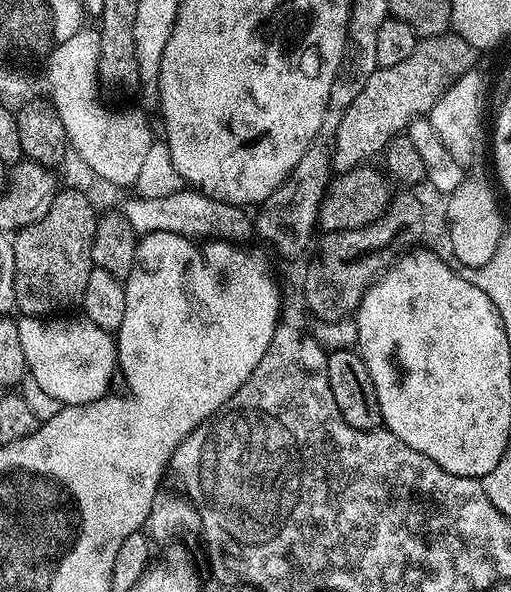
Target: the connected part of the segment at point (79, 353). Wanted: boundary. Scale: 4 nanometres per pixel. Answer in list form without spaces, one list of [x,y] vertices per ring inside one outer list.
[[[21,316],[17,320],[19,342],[23,345],[25,367],[32,383],[62,405],[102,399],[110,391],[113,375],[119,372],[114,337],[90,320],[61,319],[65,318]]]

